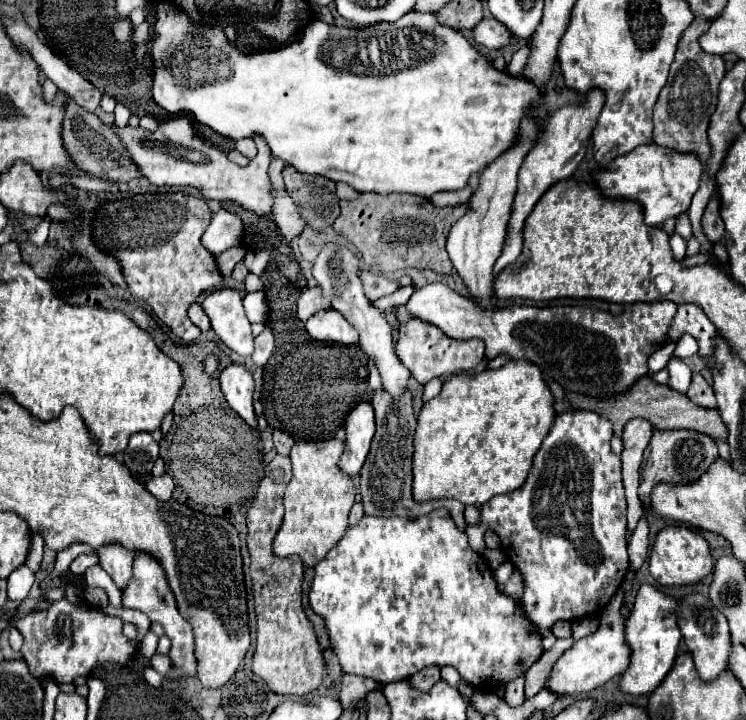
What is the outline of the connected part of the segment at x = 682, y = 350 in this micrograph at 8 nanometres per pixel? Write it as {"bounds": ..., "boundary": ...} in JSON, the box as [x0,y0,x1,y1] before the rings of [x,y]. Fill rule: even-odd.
{"bounds":[674,334,698,358],"boundary":[[[686,334],[686,336],[682,336],[682,338],[678,340],[678,348],[676,348],[674,356],[678,356],[678,358],[688,358],[688,356],[692,356],[692,354],[696,354],[696,352],[698,352],[696,340]]]}

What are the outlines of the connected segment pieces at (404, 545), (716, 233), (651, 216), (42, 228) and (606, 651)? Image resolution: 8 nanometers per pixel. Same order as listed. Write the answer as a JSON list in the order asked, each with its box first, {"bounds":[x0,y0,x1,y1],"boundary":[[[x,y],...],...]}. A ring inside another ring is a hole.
[{"bounds":[310,512,544,692],"boundary":[[[432,512],[428,516],[418,516],[418,518],[402,518],[402,516],[392,516],[392,518],[382,518],[382,516],[364,516],[356,526],[350,526],[348,532],[342,536],[342,540],[328,552],[324,560],[320,560],[314,568],[314,582],[310,590],[310,606],[316,614],[320,614],[326,620],[328,634],[332,640],[332,648],[338,654],[340,666],[346,674],[356,674],[356,676],[366,676],[376,680],[378,684],[388,684],[388,682],[398,682],[406,680],[424,666],[438,664],[438,666],[454,666],[462,680],[472,684],[476,690],[482,692],[492,692],[492,686],[500,686],[502,682],[512,682],[514,676],[526,676],[528,668],[540,660],[544,648],[542,648],[542,636],[534,630],[534,624],[524,616],[524,608],[520,602],[504,596],[496,588],[496,580],[492,576],[492,570],[484,562],[480,554],[470,550],[466,534],[456,528],[448,512]]]},{"bounds":[702,196,724,244],"boundary":[[[712,196],[706,210],[704,210],[704,216],[702,216],[702,226],[704,226],[704,234],[706,238],[716,244],[724,238],[724,222],[720,218],[720,198],[718,196]]]},{"bounds":[594,144,704,226],"boundary":[[[656,144],[634,148],[630,154],[614,158],[594,178],[608,198],[626,198],[642,204],[644,222],[648,226],[660,226],[668,218],[676,218],[690,208],[692,196],[696,194],[704,166],[696,154],[668,150]]]},{"bounds":[29,216,51,246],"boundary":[[[45,216],[35,229],[29,234],[29,240],[36,246],[43,246],[48,239],[51,218]]]},{"bounds":[546,590,632,696],"boundary":[[[618,590],[616,596],[610,600],[610,604],[604,608],[600,622],[598,622],[598,630],[576,640],[574,646],[558,658],[558,662],[552,668],[550,678],[546,682],[546,686],[550,690],[554,690],[558,696],[588,694],[590,690],[606,684],[608,680],[620,678],[624,674],[632,654],[630,654],[630,648],[628,648],[628,642],[624,636],[626,620],[620,616],[620,606],[622,606],[622,592]]]}]

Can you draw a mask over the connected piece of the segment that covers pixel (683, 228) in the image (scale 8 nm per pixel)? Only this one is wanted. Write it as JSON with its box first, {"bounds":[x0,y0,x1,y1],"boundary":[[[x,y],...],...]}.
{"bounds":[676,214,692,240],"boundary":[[[682,214],[680,218],[676,218],[676,232],[678,232],[684,240],[690,240],[690,238],[692,238],[692,228],[690,228],[688,214]]]}

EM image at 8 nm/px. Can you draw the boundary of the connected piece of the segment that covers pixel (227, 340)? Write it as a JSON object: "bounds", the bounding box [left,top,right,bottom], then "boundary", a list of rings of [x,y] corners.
{"bounds":[202,290,254,356],"boundary":[[[214,290],[210,296],[204,298],[202,308],[212,322],[212,330],[216,332],[216,336],[230,350],[240,356],[250,356],[254,352],[254,336],[244,314],[242,296],[238,294],[238,290]]]}

